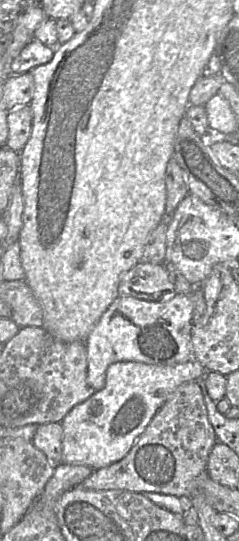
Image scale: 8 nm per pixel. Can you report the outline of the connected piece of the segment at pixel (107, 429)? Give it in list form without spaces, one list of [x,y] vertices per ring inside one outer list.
[[[196,359],[174,365],[152,365],[137,361],[118,361],[108,366],[104,386],[85,401],[75,405],[60,422],[62,435],[62,463],[85,465],[98,470],[121,460],[142,434],[154,414],[178,386],[204,377],[207,369]]]

